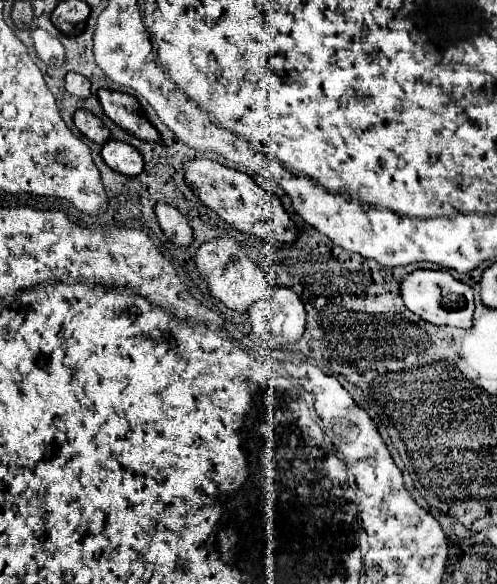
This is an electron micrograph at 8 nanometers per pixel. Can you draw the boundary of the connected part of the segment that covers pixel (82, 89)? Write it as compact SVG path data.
M69 72L65 76L65 90L77 98L89 98L91 96L91 82L83 76L83 74L75 74L75 72Z

